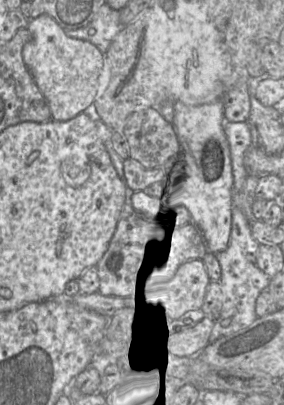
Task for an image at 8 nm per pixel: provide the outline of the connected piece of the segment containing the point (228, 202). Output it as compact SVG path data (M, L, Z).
M223 100L198 106L177 101L174 110L172 124L183 161L181 178L173 188L157 197L144 191L130 192L129 202L136 212L149 220L169 218L177 212L187 213L201 232L209 253L216 255L228 247L234 207L231 151L224 130Z

